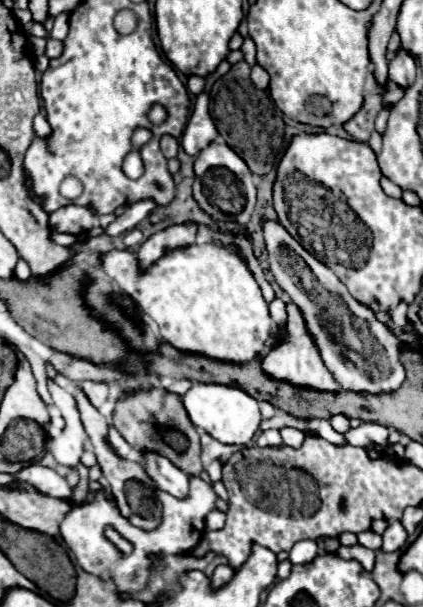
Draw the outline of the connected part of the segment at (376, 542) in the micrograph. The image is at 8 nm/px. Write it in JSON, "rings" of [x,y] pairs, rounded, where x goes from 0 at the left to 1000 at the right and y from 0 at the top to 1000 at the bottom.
{"rings":[[[858,875],[858,878],[849,878],[844,885],[849,885],[849,898],[858,898],[858,901],[868,901],[868,904],[901,904],[905,888],[901,888],[901,881],[891,881],[887,875]]]}

